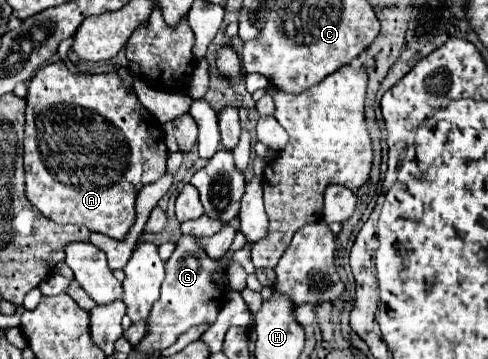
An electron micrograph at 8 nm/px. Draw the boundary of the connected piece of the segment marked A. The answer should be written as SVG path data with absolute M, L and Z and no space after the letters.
M63 61L51 63L41 67L35 77L29 81L27 87L27 111L25 111L25 195L31 201L33 207L39 209L41 215L45 215L47 219L55 221L55 223L79 223L85 225L89 231L95 233L103 233L107 237L113 239L123 239L129 231L129 227L135 223L135 197L137 197L137 187L143 187L143 183L153 183L157 181L165 171L167 171L167 147L165 147L165 133L163 133L163 125L139 103L135 89L127 89L127 85L123 85L123 81L119 81L119 73L111 71L111 73L83 73L83 75L75 75L67 69L67 65Z

